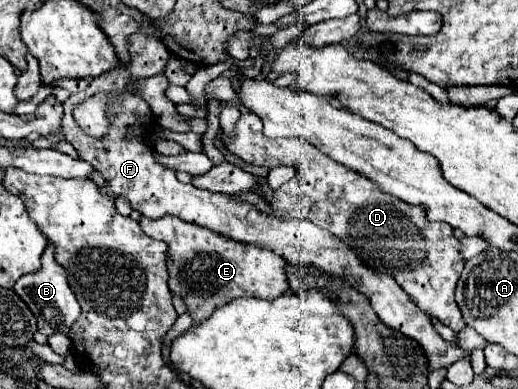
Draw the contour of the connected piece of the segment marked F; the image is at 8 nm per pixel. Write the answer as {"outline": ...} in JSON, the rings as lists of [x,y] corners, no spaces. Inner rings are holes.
{"outline":[[[141,29],[137,35],[129,37],[129,53],[131,53],[131,63],[127,67],[119,65],[117,69],[95,77],[91,81],[89,89],[85,89],[77,95],[71,95],[63,103],[65,105],[63,135],[77,149],[79,157],[83,161],[87,161],[89,165],[93,165],[95,171],[99,171],[103,175],[103,179],[105,179],[105,185],[101,187],[103,195],[109,195],[109,199],[113,199],[113,201],[119,197],[127,199],[131,209],[139,211],[143,217],[149,217],[149,219],[161,219],[165,215],[175,215],[183,221],[197,223],[201,227],[209,227],[215,233],[237,239],[241,243],[251,243],[257,247],[271,249],[273,253],[289,259],[291,265],[295,265],[295,267],[311,263],[311,265],[319,267],[321,271],[345,275],[349,285],[353,285],[357,291],[361,291],[363,295],[367,295],[371,299],[377,317],[387,327],[391,327],[391,329],[403,333],[405,337],[413,339],[415,343],[419,343],[419,347],[423,349],[423,355],[427,359],[429,371],[447,369],[459,359],[471,361],[471,355],[467,351],[463,351],[459,345],[453,345],[453,343],[447,343],[441,339],[441,335],[431,325],[431,319],[405,295],[405,291],[395,283],[395,279],[391,275],[379,275],[379,273],[371,271],[369,267],[365,267],[361,263],[361,259],[357,259],[357,255],[353,251],[349,251],[329,231],[325,231],[309,221],[281,219],[275,215],[261,213],[253,205],[239,201],[233,195],[215,193],[215,191],[201,191],[201,189],[193,187],[191,183],[185,185],[185,183],[177,181],[175,171],[161,167],[155,161],[153,147],[135,139],[137,135],[143,135],[149,129],[153,129],[155,121],[151,117],[149,105],[137,95],[127,95],[125,85],[127,85],[127,79],[133,79],[133,77],[151,77],[151,75],[163,73],[171,53],[167,51],[167,47],[161,43],[159,37],[147,37],[145,29]],[[97,93],[115,93],[117,95],[117,109],[109,111],[109,133],[103,137],[91,137],[91,135],[83,133],[83,129],[75,123],[73,118],[75,106]]]}

